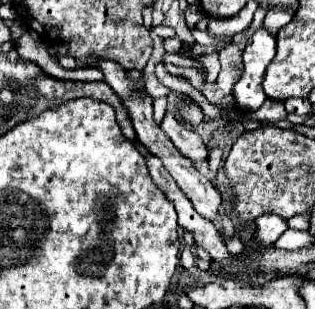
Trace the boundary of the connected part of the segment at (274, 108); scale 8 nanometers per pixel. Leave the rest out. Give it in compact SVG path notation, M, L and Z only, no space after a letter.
M267 99L267 103L263 103L263 107L259 107L253 113L247 113L247 117L259 119L259 121L279 121L279 119L285 119L287 113L285 113L285 107L281 101Z

